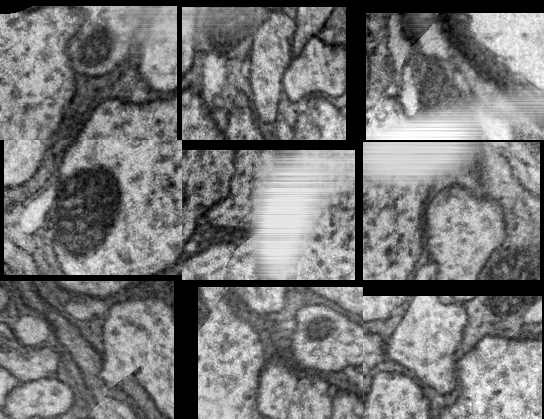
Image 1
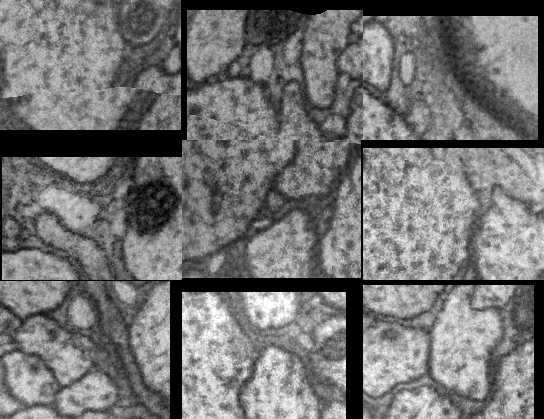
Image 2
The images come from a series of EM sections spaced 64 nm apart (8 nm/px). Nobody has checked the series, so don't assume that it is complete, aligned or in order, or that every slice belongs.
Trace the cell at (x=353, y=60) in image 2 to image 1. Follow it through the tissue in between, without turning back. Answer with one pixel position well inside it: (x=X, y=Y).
(x=322, y=69)

